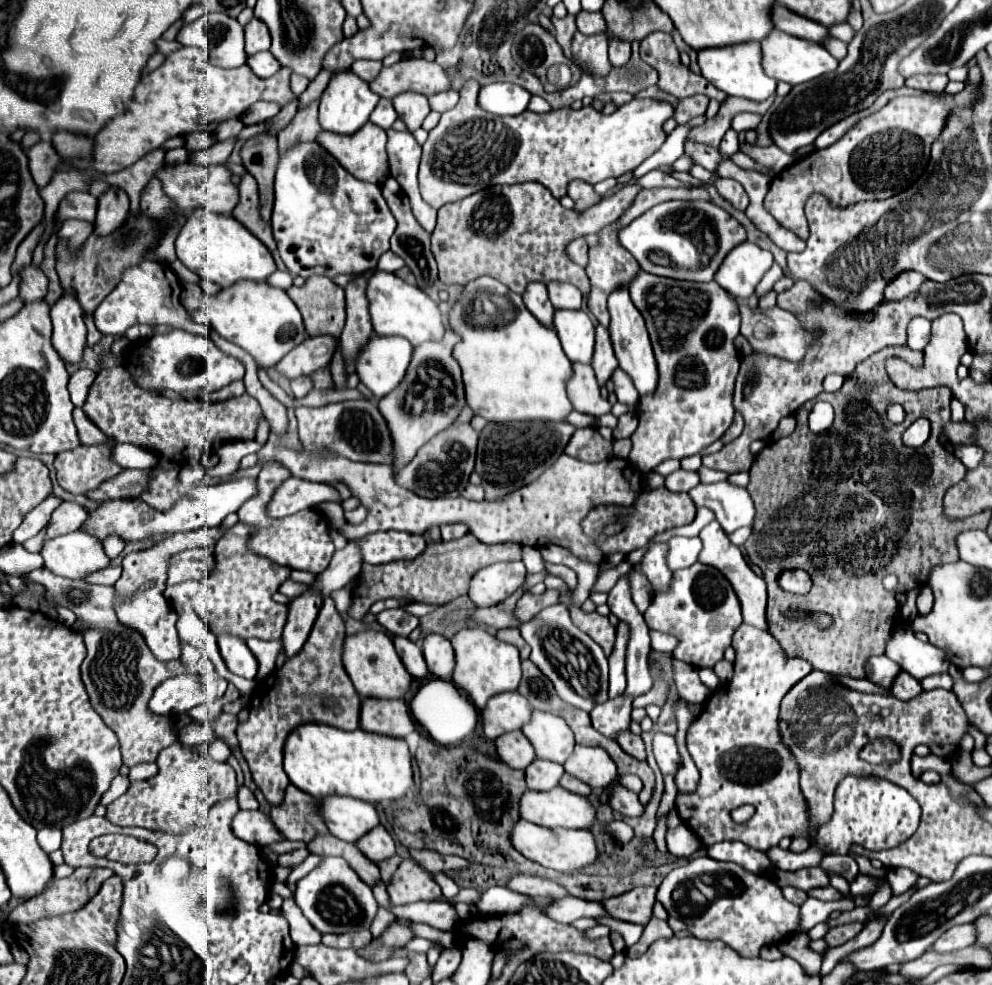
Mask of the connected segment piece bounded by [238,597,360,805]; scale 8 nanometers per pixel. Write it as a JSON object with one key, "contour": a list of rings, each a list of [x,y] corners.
{"contour":[[[326,597],[304,647],[268,679],[258,681],[250,695],[250,717],[238,725],[238,741],[252,777],[270,805],[282,803],[284,789],[290,783],[282,769],[282,745],[294,727],[302,723],[324,723],[354,731],[360,725],[360,697],[342,665],[344,637],[344,621],[334,601]]]}

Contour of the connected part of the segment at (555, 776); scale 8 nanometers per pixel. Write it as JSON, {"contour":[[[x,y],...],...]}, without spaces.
{"contour":[[[534,759],[534,763],[530,763],[530,767],[524,769],[524,773],[526,773],[528,789],[550,791],[552,787],[558,785],[558,779],[564,775],[564,767],[554,761]]]}

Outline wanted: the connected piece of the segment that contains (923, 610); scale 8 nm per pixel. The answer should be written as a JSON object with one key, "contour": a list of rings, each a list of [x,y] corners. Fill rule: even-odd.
{"contour":[[[922,587],[922,589],[920,589],[920,595],[918,595],[918,599],[916,599],[918,613],[920,613],[920,615],[928,615],[930,609],[932,609],[932,603],[934,603],[932,591],[930,591],[928,587]]]}

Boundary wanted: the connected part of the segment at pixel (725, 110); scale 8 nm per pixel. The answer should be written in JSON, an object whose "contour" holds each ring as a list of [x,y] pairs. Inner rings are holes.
{"contour":[[[774,95],[772,99],[766,99],[762,103],[754,103],[752,99],[738,99],[738,97],[726,97],[726,103],[720,103],[720,109],[716,113],[714,119],[708,119],[704,125],[694,127],[688,135],[688,139],[700,141],[700,143],[708,143],[710,146],[718,147],[724,133],[730,129],[732,119],[738,113],[758,113],[764,115],[768,111],[768,107],[774,103]]]}

